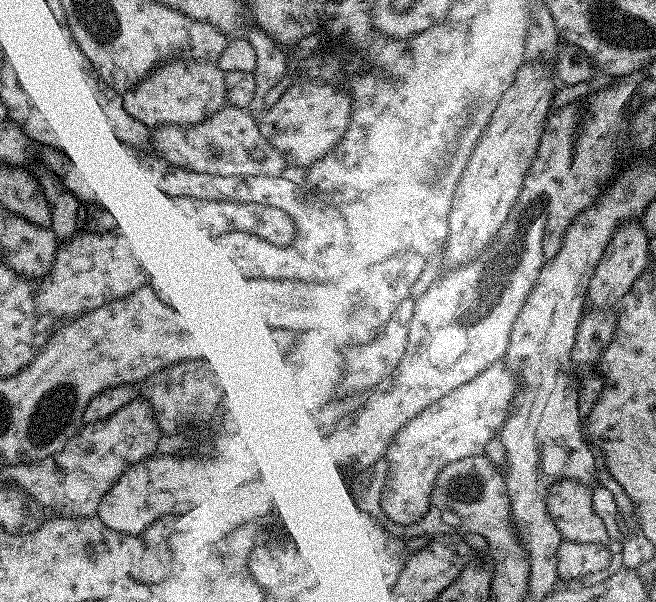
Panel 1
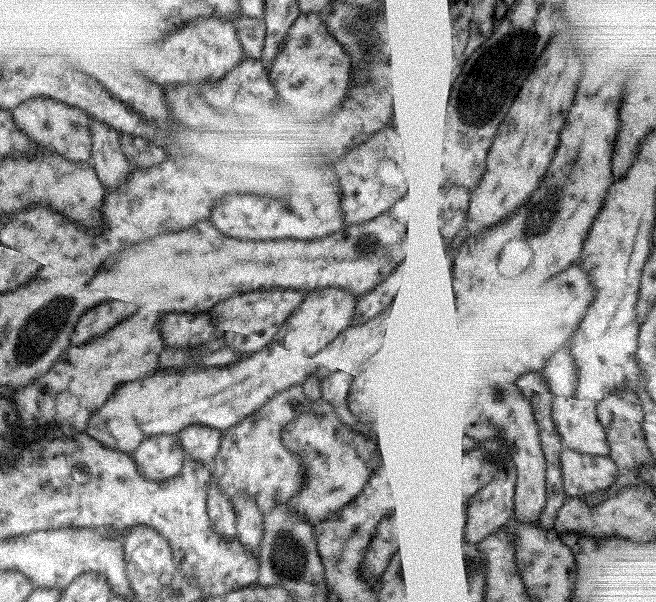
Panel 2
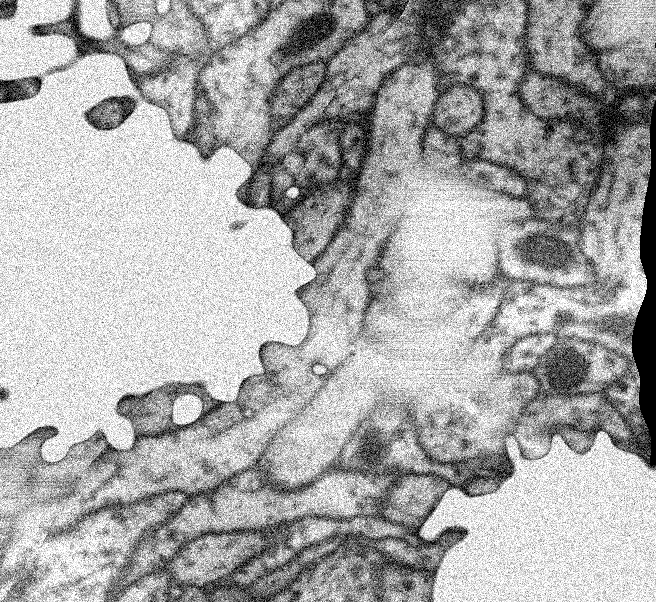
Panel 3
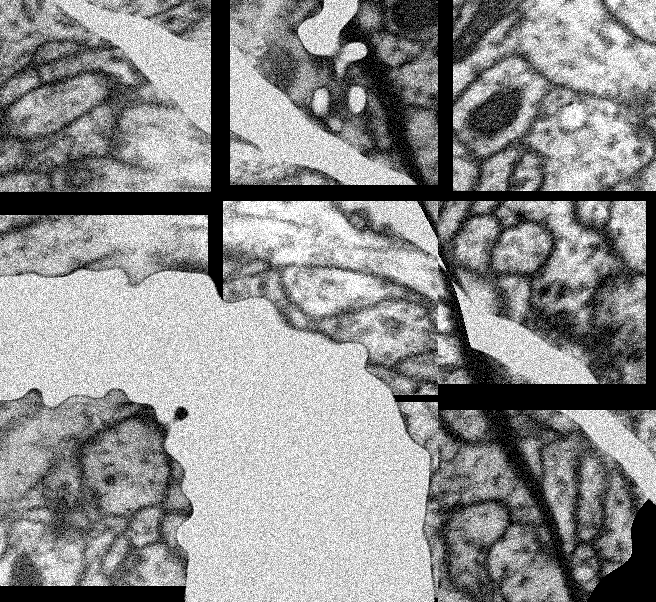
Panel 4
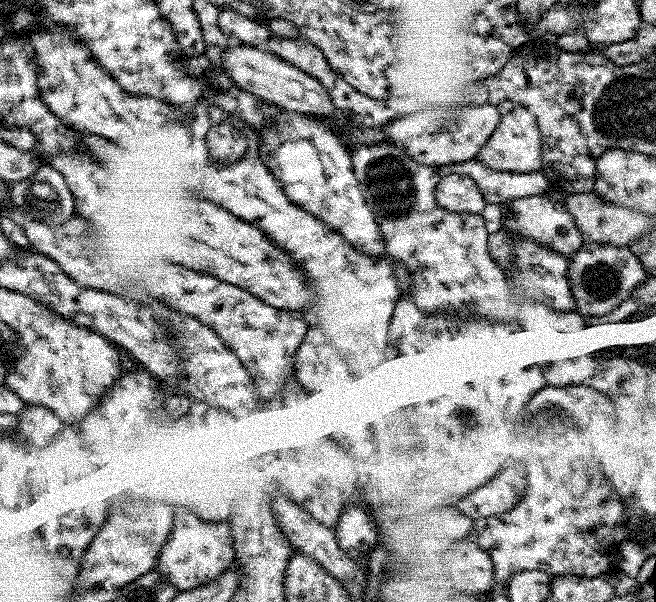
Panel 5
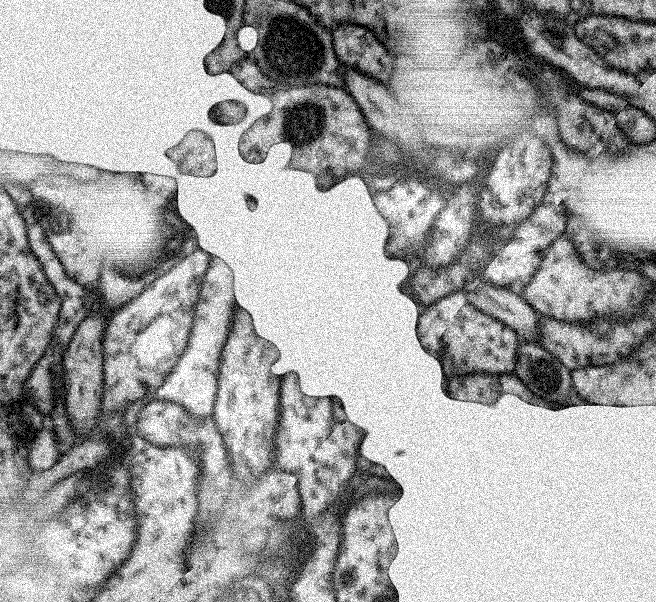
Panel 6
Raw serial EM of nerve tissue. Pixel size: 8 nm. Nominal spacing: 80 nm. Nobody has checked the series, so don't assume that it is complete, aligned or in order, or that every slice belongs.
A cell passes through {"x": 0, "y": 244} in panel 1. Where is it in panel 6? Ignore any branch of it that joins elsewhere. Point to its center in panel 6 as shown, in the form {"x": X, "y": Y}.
{"x": 563, "y": 287}

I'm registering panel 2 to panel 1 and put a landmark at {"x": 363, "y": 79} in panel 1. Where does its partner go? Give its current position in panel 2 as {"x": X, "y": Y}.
{"x": 356, "y": 36}

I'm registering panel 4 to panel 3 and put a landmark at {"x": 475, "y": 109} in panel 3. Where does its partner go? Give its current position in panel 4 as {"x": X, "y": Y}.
{"x": 531, "y": 235}

